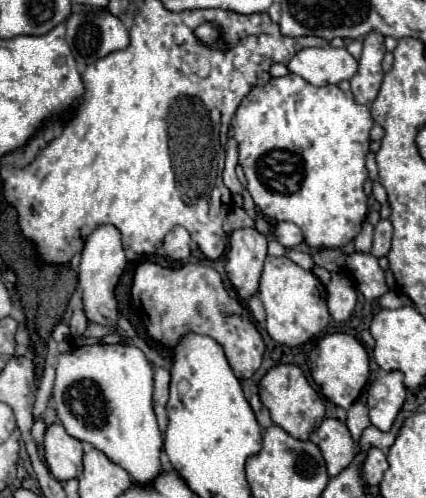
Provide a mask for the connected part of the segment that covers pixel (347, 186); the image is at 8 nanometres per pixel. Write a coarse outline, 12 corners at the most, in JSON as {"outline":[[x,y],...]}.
{"outline":[[297,74],[235,112],[265,216],[341,248],[367,212],[373,118]]}

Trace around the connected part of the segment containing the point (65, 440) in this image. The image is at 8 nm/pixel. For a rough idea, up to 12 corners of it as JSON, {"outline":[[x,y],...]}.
{"outline":[[63,424],[45,432],[45,464],[57,480],[81,474],[81,442]]}

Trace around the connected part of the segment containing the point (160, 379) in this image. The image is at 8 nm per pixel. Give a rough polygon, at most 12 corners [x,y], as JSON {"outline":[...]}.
{"outline":[[155,368],[153,402],[169,400],[169,370]]}

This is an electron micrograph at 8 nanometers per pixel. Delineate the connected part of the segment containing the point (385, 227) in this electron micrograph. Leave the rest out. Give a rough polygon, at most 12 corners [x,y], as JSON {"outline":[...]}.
{"outline":[[389,220],[375,226],[371,254],[387,256],[393,238]]}

